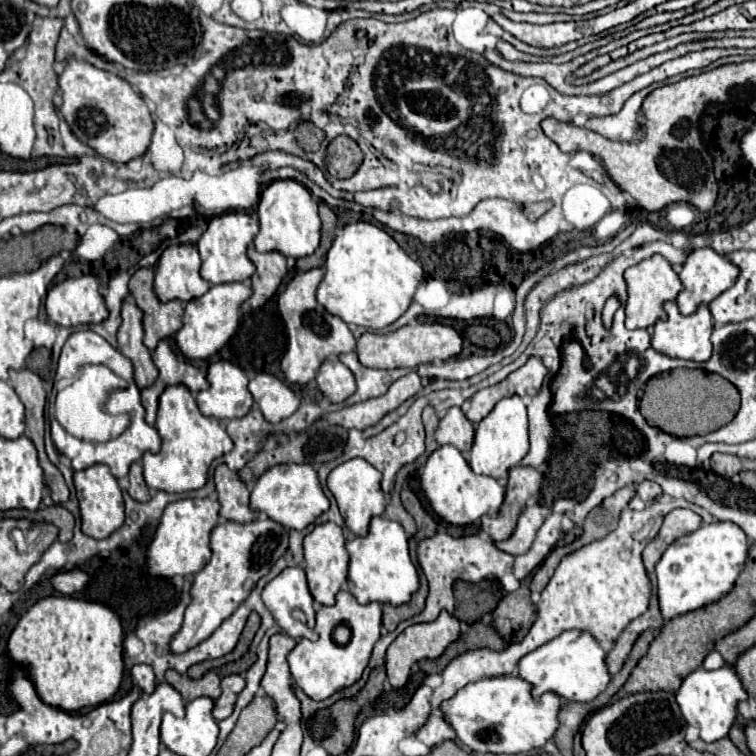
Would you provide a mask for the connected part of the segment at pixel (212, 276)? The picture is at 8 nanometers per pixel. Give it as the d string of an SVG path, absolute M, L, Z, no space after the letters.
M226 213L214 217L198 241L198 251L202 257L200 275L212 285L248 281L254 273L254 265L246 257L246 247L256 237L256 233L258 233L258 221L254 221L248 213Z

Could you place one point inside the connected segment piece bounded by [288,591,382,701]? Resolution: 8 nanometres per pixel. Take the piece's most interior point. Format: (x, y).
(321, 668)

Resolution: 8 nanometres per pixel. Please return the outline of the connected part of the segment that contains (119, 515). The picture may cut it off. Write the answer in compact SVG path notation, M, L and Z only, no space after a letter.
M92 465L88 469L74 473L74 485L76 495L80 503L80 515L82 515L82 533L92 539L106 539L114 531L118 531L124 525L124 497L118 487L116 477L110 473L106 465Z

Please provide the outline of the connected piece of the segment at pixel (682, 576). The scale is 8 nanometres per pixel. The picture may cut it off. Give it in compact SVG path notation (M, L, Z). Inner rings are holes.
M714 521L710 525L702 525L692 535L676 539L664 551L662 559L656 565L658 601L662 617L668 621L726 597L734 589L736 577L744 569L746 559L748 559L748 537L734 523Z

